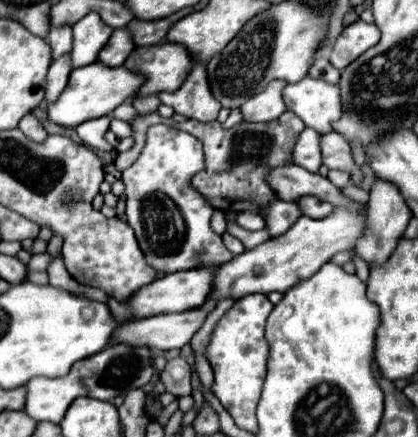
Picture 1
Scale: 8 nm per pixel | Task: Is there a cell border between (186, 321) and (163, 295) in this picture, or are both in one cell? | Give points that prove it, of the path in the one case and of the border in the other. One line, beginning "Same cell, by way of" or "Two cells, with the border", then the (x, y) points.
Two cells, with the border (132, 320), (133, 318), (150, 318), (151, 316), (158, 316), (164, 313), (181, 313), (187, 310), (194, 310), (195, 308), (203, 307), (208, 299)

